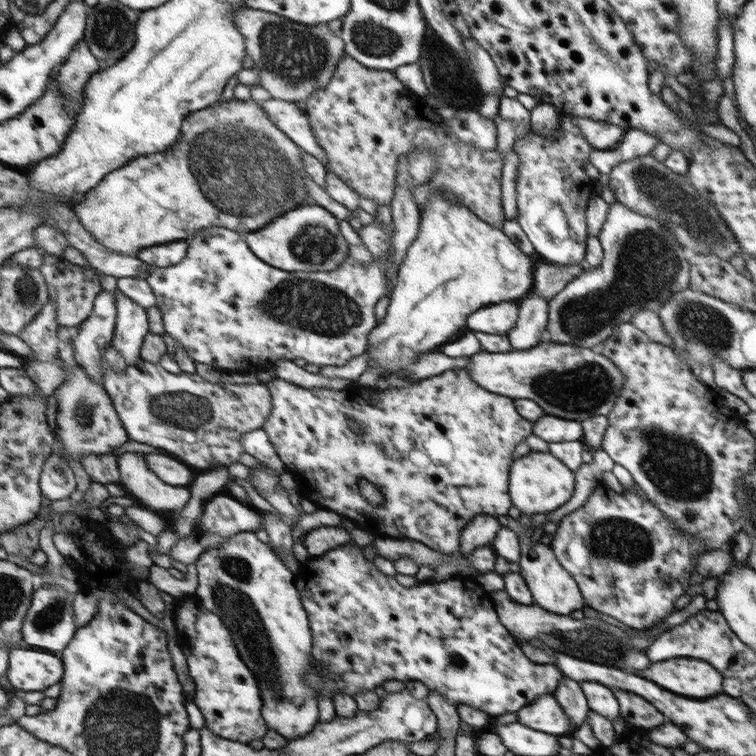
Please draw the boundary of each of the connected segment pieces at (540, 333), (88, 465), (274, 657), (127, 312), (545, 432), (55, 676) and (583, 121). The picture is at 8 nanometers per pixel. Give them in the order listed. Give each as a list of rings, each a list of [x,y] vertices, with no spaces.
[[[530,290],[529,294],[519,300],[520,315],[517,324],[508,333],[513,350],[531,349],[545,339],[548,302],[548,299],[534,290]]]
[[[114,453],[88,454],[88,456],[82,456],[81,463],[92,482],[120,484],[122,472],[119,458],[120,456]]]
[[[242,532],[228,538],[223,546],[204,552],[202,558],[197,562],[197,565],[199,570],[199,588],[197,594],[202,597],[202,602],[206,604],[206,607],[218,614],[218,616],[221,616],[222,620],[229,625],[230,632],[234,634],[234,640],[237,641],[238,650],[240,650],[242,658],[256,672],[258,683],[261,686],[262,696],[266,700],[263,714],[270,728],[280,731],[282,735],[289,739],[296,739],[298,736],[302,737],[302,735],[312,733],[320,722],[320,700],[318,700],[318,695],[316,695],[316,689],[307,680],[309,674],[314,672],[314,635],[313,625],[310,622],[310,613],[306,609],[306,605],[302,601],[302,593],[298,589],[296,572],[290,569],[290,566],[282,560],[271,544],[264,544],[254,532]]]
[[[120,290],[116,293],[116,300],[120,316],[114,347],[124,353],[129,365],[142,364],[142,349],[146,337],[151,333],[149,309]]]
[[[545,415],[535,421],[534,435],[545,442],[582,441],[584,430],[581,422]]]
[[[14,650],[10,682],[26,692],[45,692],[66,676],[63,657],[38,650]]]
[[[576,117],[574,121],[585,133],[590,146],[598,148],[598,150],[615,149],[626,131],[615,124],[602,122],[601,120]]]

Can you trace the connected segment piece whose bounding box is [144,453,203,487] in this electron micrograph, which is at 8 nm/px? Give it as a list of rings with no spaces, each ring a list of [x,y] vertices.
[[[167,453],[144,454],[150,462],[151,468],[168,484],[174,486],[186,487],[194,485],[198,476],[203,470],[188,465],[184,461],[177,459]]]

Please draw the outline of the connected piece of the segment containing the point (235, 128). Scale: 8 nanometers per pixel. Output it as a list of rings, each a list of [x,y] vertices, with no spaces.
[[[234,99],[218,103],[191,114],[185,120],[181,139],[168,151],[140,156],[126,168],[112,172],[102,188],[88,192],[74,209],[100,243],[132,256],[154,245],[189,240],[208,228],[226,227],[248,234],[314,200],[304,179],[304,151],[258,102]]]

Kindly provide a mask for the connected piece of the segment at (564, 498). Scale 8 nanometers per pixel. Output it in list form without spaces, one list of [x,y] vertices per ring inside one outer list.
[[[534,452],[518,458],[511,472],[510,496],[513,505],[524,514],[556,511],[573,498],[574,472],[550,452]]]

